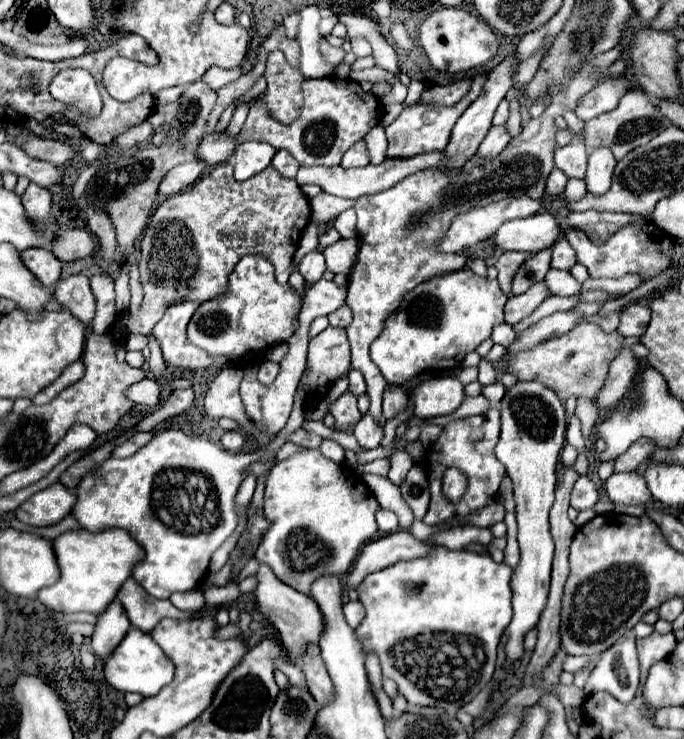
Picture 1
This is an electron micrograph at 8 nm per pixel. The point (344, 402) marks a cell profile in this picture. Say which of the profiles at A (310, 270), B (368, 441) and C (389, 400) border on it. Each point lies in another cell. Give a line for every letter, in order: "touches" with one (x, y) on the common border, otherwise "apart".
A: apart
B: touches (356, 423)
C: apart

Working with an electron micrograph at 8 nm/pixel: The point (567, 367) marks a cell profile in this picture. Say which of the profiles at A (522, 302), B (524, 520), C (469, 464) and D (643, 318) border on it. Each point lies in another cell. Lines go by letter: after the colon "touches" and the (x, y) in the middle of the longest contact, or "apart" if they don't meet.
A: apart
B: touches (544, 385)
C: apart
D: touches (621, 333)

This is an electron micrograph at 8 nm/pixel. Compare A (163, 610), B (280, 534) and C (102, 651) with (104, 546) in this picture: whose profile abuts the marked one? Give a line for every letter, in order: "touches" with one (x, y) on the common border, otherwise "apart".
A: touches (121, 587)
B: apart
C: touches (107, 607)

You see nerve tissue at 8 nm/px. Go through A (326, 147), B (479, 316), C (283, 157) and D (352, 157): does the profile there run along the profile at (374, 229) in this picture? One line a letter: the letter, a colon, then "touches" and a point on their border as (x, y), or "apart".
A: apart
B: touches (397, 309)
C: apart
D: apart

